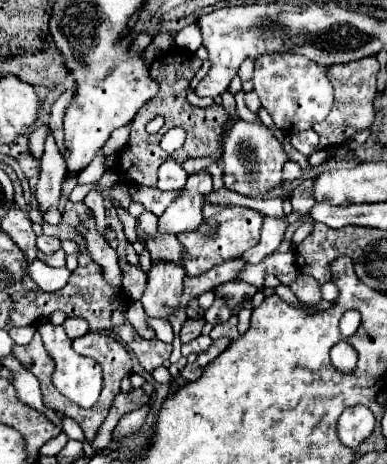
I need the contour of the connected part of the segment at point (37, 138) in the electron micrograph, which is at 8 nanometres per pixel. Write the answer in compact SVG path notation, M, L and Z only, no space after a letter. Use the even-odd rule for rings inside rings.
M39 126L39 128L35 128L31 132L31 136L29 136L29 150L31 150L33 156L37 156L37 158L43 156L43 146L45 146L45 140L47 140L49 132L53 132L51 126Z

